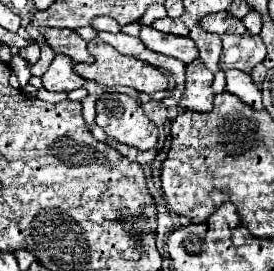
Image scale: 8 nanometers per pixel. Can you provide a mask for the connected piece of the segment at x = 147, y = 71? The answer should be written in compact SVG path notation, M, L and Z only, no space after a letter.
M95 37L93 41L89 41L89 53L95 57L95 63L91 65L85 65L85 63L75 63L75 71L83 77L83 79L91 79L103 87L113 87L113 85L127 85L127 87L133 87L141 93L149 93L153 95L155 91L161 91L161 89L167 89L167 77L163 75L161 69L145 63L145 61L139 61L139 59L133 59L133 57L127 57L127 55L121 55L115 47L111 47L109 43L101 41L99 37Z

